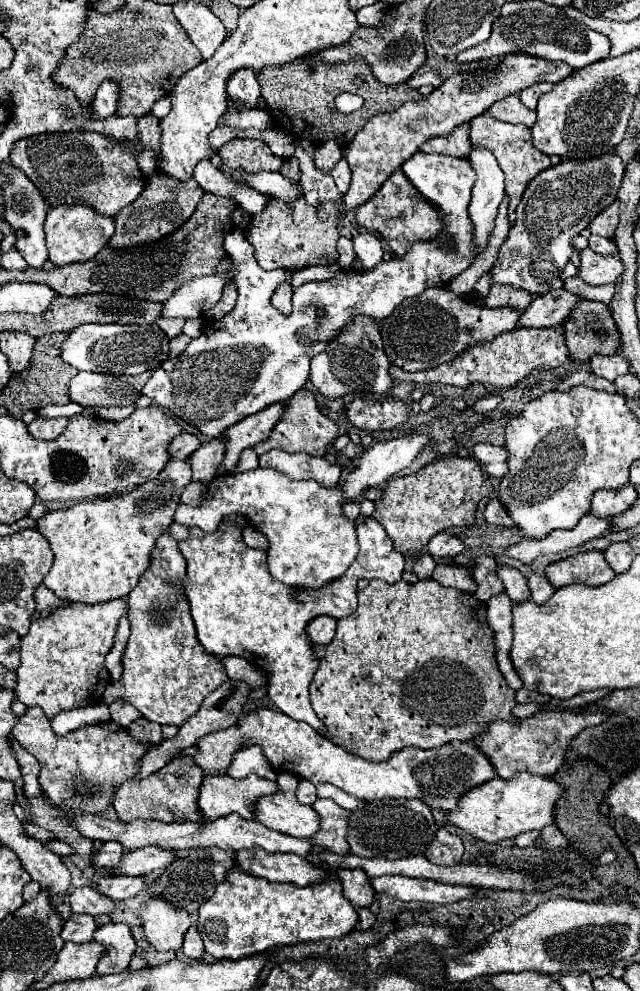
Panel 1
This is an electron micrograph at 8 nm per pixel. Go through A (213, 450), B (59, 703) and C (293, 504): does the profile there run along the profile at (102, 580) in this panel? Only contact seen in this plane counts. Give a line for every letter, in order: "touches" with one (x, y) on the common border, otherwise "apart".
A: touches (190, 469)
B: touches (97, 603)
C: touches (175, 511)

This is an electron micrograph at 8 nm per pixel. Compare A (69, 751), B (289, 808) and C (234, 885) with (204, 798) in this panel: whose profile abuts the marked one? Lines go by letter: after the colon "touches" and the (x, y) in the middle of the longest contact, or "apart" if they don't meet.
A: apart
B: touches (260, 796)
C: apart

